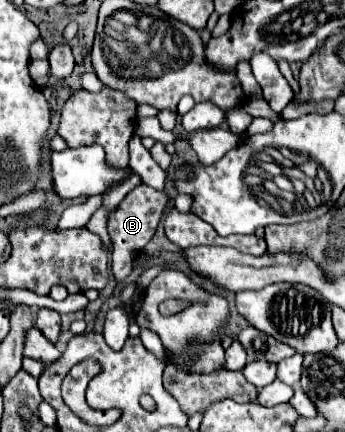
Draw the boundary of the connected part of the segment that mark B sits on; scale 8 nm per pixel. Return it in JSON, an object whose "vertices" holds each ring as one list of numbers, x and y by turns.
{"vertices":[[141,184,141,186,133,188,126,198,123,198,123,202,119,204,119,208,115,212,111,212,107,228,109,228,109,234,111,234,111,242,113,242,111,270,113,270,113,276,117,280,123,280,131,274,131,262,139,256,143,246,153,238,165,206,167,206,165,192,157,192,157,190]]}

